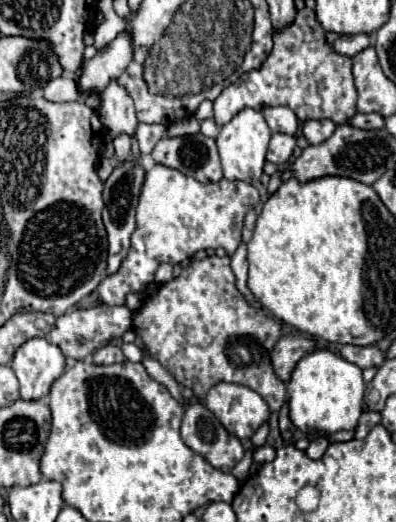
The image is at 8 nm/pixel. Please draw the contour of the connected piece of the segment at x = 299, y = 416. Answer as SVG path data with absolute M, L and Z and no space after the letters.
M317 350L303 356L291 374L287 390L289 418L301 432L319 430L323 434L333 434L339 430L355 430L363 412L365 382L361 368L329 350Z

